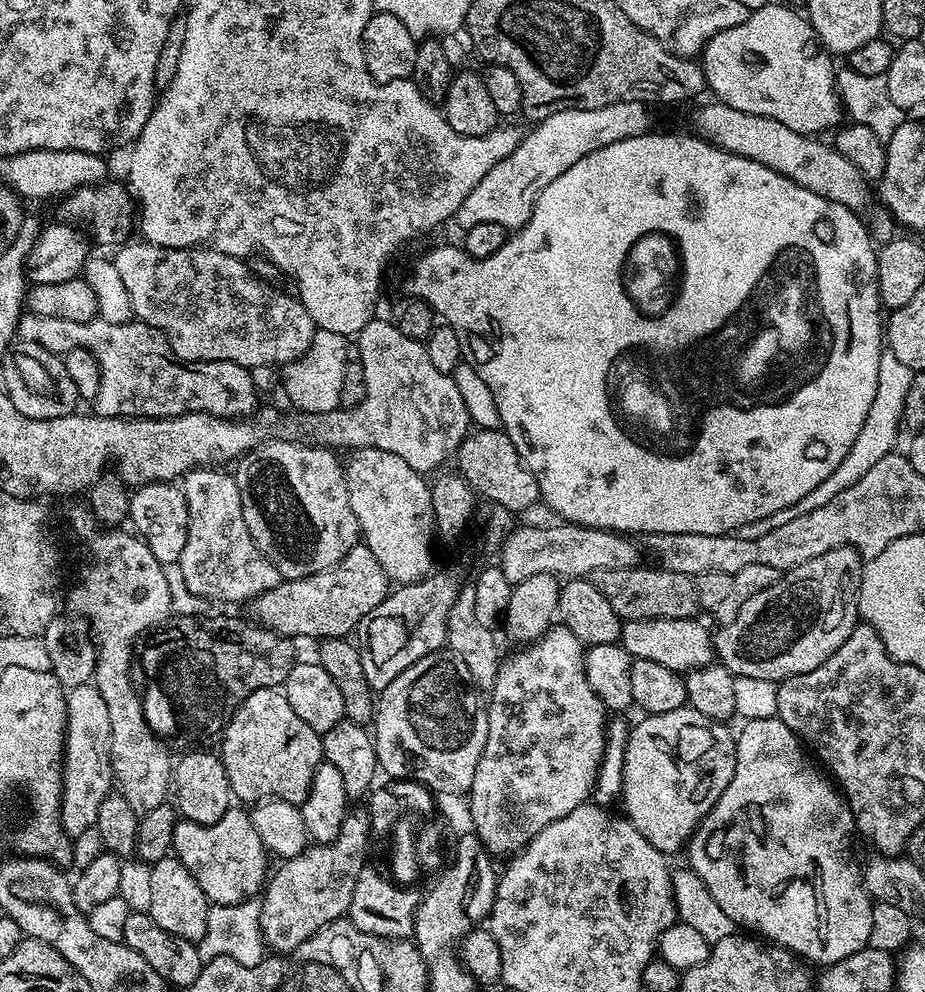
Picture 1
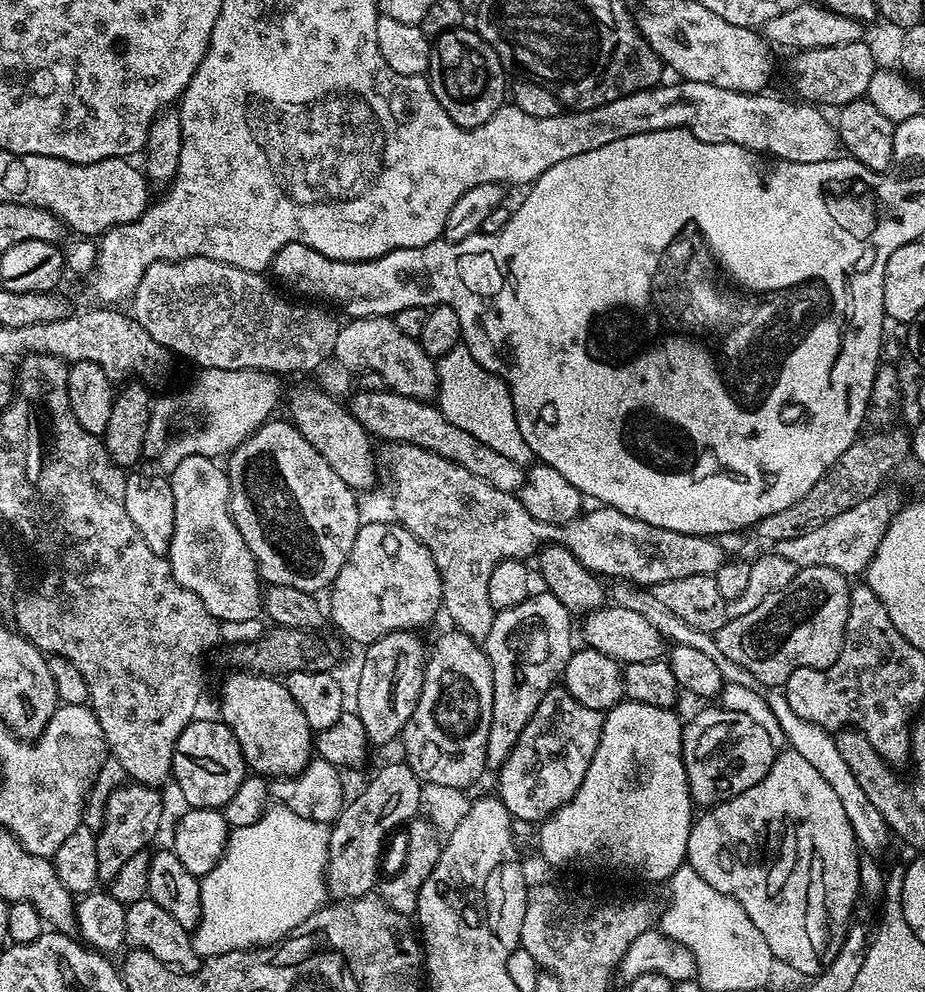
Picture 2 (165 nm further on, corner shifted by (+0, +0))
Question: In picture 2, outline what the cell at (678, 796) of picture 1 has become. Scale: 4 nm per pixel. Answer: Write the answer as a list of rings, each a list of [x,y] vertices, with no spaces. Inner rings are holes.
[[[719,706],[700,712],[684,724],[682,754],[693,801],[700,806],[721,804],[762,782],[778,755],[777,741],[754,718]]]

